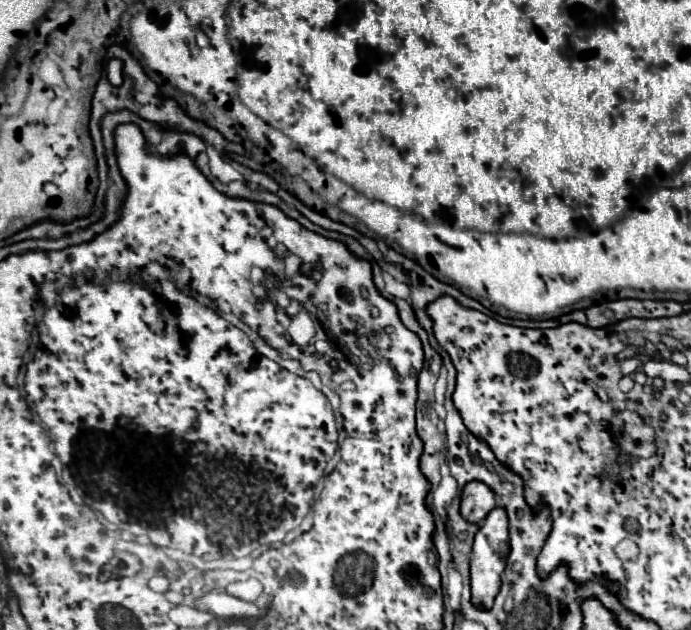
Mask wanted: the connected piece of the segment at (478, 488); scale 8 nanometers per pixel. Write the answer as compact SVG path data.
M465 484L461 490L461 516L471 524L481 524L485 516L497 506L493 500L493 492L485 488L485 484Z

